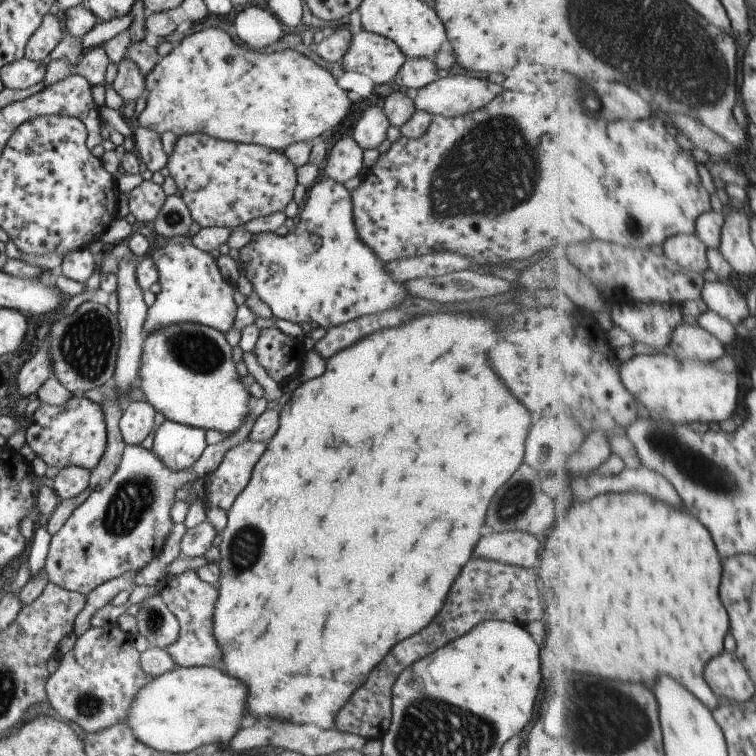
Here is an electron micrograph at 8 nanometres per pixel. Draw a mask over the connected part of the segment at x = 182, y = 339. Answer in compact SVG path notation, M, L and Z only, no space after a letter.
M184 323L178 325L163 326L163 329L158 329L143 338L142 350L141 350L141 365L139 368L139 377L141 380L140 390L143 392L143 396L146 402L150 403L156 410L156 412L162 412L165 418L169 421L176 421L177 423L184 423L185 425L195 426L203 428L205 431L208 429L221 430L227 433L236 432L240 428L241 424L246 421L246 418L250 412L248 406L248 400L251 398L248 391L246 391L242 384L238 382L238 378L241 378L234 362L232 362L232 348L226 342L225 333L215 328L210 328L206 325L198 323Z

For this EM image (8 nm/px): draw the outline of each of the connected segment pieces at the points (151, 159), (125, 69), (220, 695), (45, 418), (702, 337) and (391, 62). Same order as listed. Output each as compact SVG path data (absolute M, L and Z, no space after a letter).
M144 127L134 130L133 138L135 141L136 155L141 162L146 164L150 172L162 171L169 161L168 156L162 149L160 135Z
M125 56L118 63L117 76L111 86L122 96L125 104L146 94L145 76L140 72L138 65Z
M178 667L153 678L133 699L125 720L138 742L164 753L182 754L202 745L228 745L247 717L248 688L220 668Z
M84 395L69 398L65 405L42 403L31 417L23 419L25 442L47 466L63 469L70 465L91 471L102 458L107 445L103 408Z
M684 323L677 328L671 342L673 351L684 359L696 359L713 363L726 356L726 346L700 324Z
M363 30L353 36L339 63L345 71L361 72L374 84L388 84L394 80L406 59L407 56L393 40Z

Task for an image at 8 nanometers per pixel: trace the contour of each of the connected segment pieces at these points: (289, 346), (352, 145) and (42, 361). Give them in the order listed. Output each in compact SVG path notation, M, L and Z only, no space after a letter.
M278 326L261 328L253 353L270 378L282 386L297 376L308 345L303 338L292 337Z
M346 136L340 138L327 156L324 172L333 181L343 184L350 178L358 176L362 170L363 148L358 146L354 138Z
M46 351L38 352L31 360L23 364L15 380L21 397L37 392L40 385L52 376L51 362L51 355Z

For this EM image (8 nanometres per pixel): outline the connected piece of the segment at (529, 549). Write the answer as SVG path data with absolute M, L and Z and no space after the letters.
M486 530L486 538L482 538L482 540L476 544L476 548L474 548L474 556L472 556L472 558L486 559L488 561L496 561L536 570L540 564L542 545L543 541L522 531L500 530L494 533L490 530Z

